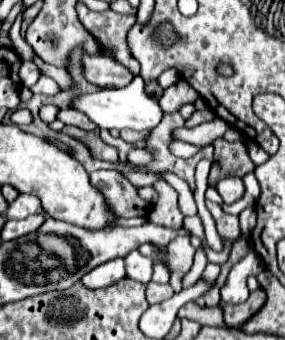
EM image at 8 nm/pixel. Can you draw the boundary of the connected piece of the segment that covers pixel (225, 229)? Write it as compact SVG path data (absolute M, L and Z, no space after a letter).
M209 200L205 201L208 210L211 212L215 222L217 222L217 232L223 238L233 238L237 240L241 230L239 230L239 216L229 216L221 210L220 205L213 203Z

